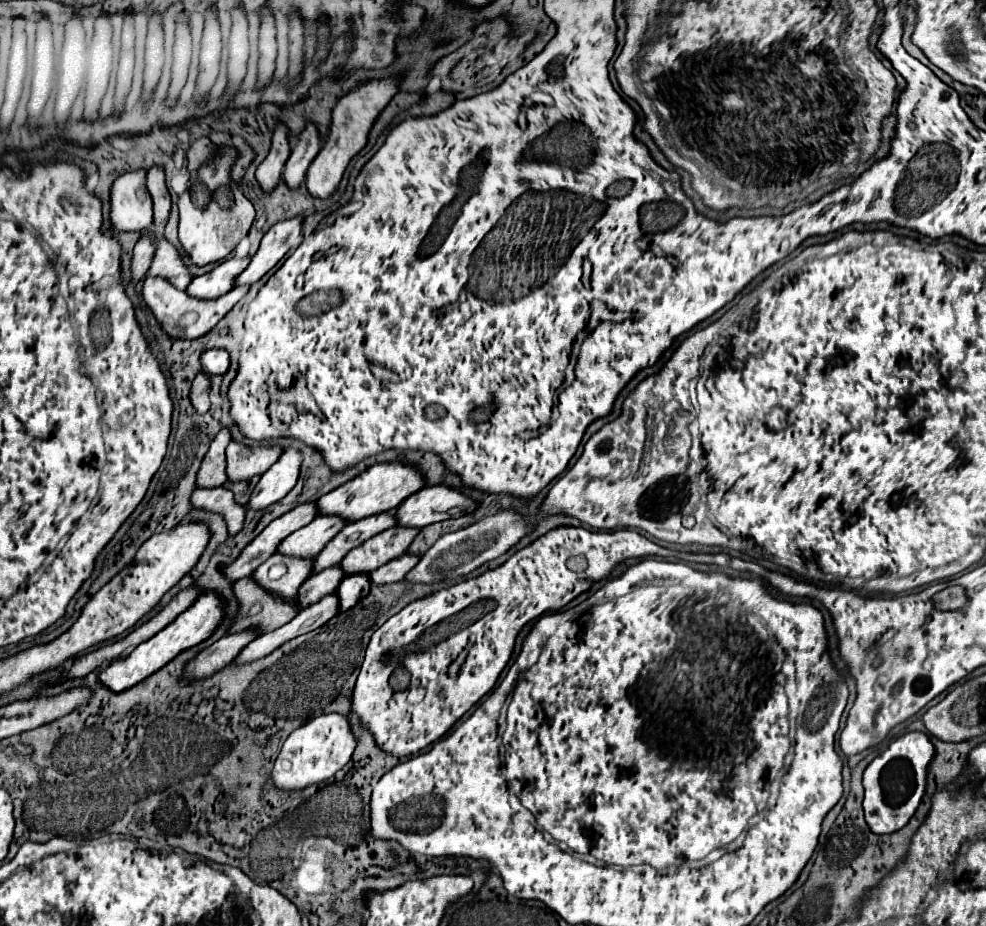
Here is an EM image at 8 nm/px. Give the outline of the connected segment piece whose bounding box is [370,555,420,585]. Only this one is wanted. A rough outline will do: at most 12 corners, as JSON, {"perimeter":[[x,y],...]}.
{"perimeter":[[402,555],[370,573],[374,585],[402,581],[420,555]]}

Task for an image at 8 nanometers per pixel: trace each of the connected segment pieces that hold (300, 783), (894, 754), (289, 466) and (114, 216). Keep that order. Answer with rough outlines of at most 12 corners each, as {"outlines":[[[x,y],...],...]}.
{"outlines":[[[320,715],[290,733],[272,779],[286,791],[326,781],[358,739],[348,717]],[[912,731],[864,771],[870,831],[902,829],[920,805],[934,745]],[[286,449],[260,477],[250,509],[280,501],[298,481],[302,457]],[[146,169],[112,185],[110,219],[118,231],[152,225]]]}

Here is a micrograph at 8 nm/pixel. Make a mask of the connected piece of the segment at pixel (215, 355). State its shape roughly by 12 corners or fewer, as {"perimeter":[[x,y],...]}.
{"perimeter":[[208,349],[202,367],[210,375],[224,375],[230,367],[226,349]]}

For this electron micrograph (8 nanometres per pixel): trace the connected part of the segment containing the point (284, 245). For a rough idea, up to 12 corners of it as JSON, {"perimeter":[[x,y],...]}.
{"perimeter":[[302,219],[274,225],[236,285],[252,285],[302,236]]}

